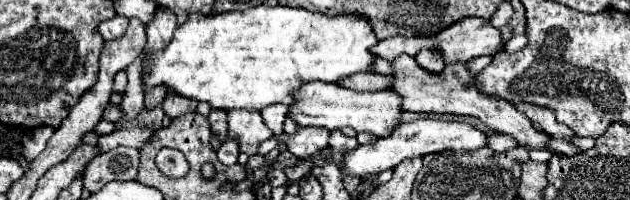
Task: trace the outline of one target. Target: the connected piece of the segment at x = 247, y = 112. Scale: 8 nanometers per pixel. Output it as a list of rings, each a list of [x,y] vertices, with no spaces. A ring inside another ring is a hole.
[[[231,109],[227,123],[229,133],[239,139],[241,151],[247,155],[255,155],[259,143],[273,137],[261,119],[261,113],[255,109]]]

